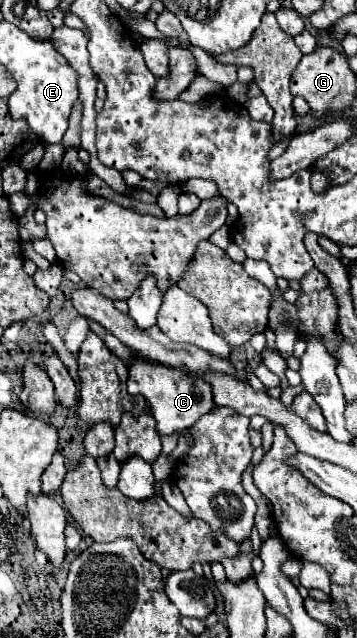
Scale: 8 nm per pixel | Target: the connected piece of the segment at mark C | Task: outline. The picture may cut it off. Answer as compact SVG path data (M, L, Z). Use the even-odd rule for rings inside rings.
M140 358L130 362L128 394L142 396L146 400L148 412L158 422L158 426L156 426L158 434L178 434L178 432L194 426L194 422L198 422L198 418L202 418L206 412L210 412L214 408L210 384L206 384L204 380L188 378L188 374L178 368L170 368L170 366L150 362L150 360L140 360Z

